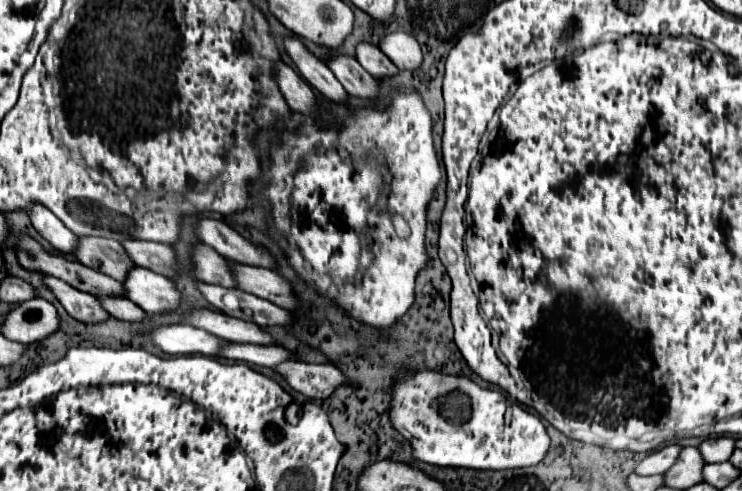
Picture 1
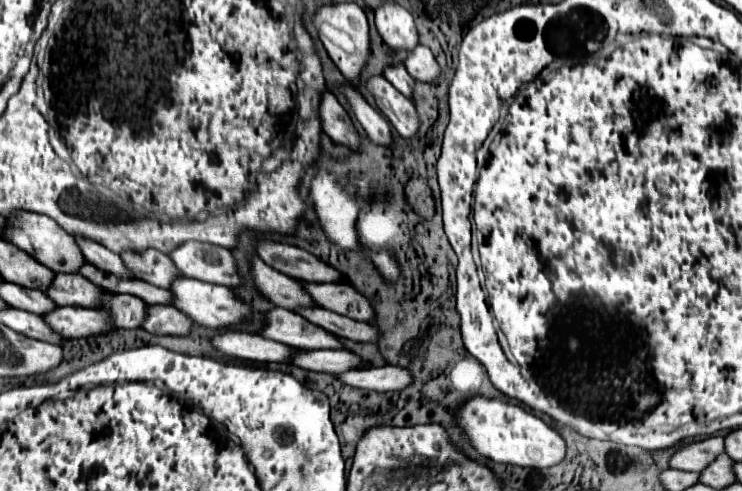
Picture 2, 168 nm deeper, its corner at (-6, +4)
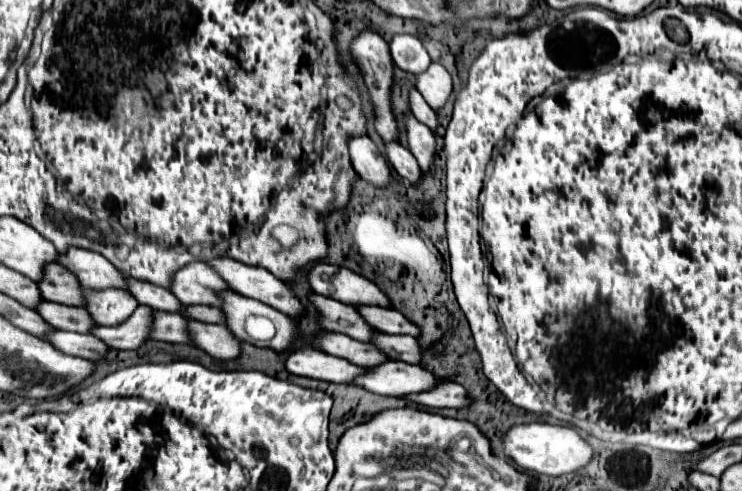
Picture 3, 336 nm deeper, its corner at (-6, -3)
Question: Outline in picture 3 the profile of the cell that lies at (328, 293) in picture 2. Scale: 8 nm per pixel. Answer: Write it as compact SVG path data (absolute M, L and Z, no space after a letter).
M356 305L356 311L360 313L360 317L372 327L378 329L382 333L390 333L390 335L412 335L416 337L416 327L412 327L412 323L408 323L408 319L404 319L404 315L400 315L400 311L392 309L392 307L380 307L380 305Z

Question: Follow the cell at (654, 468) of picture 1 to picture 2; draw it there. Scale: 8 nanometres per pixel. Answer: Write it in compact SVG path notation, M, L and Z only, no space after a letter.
M706 438L702 442L692 442L688 446L682 446L670 460L672 468L678 470L690 470L690 472L702 472L716 456L724 452L724 438Z

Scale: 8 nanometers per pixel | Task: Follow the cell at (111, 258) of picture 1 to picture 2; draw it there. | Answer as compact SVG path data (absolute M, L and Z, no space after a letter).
M146 250L146 252L138 252L138 254L124 252L120 256L126 262L126 266L140 280L146 280L158 288L170 288L172 280L176 276L180 276L180 272L176 272L176 266L172 264L172 260L158 250Z

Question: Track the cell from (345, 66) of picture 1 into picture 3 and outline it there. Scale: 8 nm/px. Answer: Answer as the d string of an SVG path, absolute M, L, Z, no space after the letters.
M410 111L404 113L404 123L406 123L406 137L408 137L408 149L416 157L418 165L428 171L432 161L434 161L434 135L424 123L420 123Z

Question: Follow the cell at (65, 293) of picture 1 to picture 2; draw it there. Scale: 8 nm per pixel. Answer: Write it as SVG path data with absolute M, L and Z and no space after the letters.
M132 294L110 296L104 308L114 316L114 324L118 328L140 328L148 310L148 306Z

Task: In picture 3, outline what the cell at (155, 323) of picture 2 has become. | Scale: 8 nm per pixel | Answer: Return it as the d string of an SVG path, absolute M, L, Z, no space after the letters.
M190 321L188 335L194 347L206 351L216 359L234 359L240 353L240 341L224 325Z

